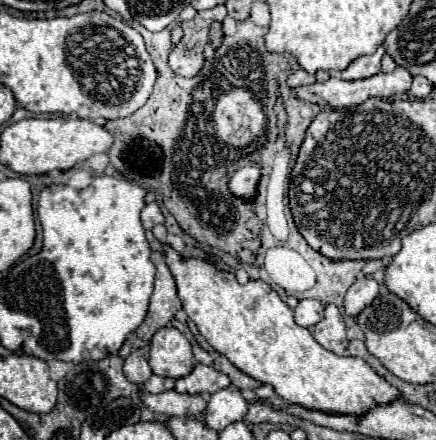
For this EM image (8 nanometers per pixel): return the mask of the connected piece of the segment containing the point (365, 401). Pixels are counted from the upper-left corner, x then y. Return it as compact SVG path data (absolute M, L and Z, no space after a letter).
M162 224L153 228L153 234L165 246L167 266L177 282L179 300L183 302L183 310L197 324L199 334L227 360L237 366L247 376L273 386L275 394L287 404L303 404L303 408L315 408L319 412L367 412L367 408L375 408L375 404L391 404L391 400L399 400L399 390L383 380L365 360L353 356L337 356L335 352L325 350L313 338L307 328L301 328L293 320L293 310L271 290L269 284L261 280L249 280L247 286L241 286L237 278L229 272L217 270L213 264L205 260L185 260L173 248L166 244L167 230Z

